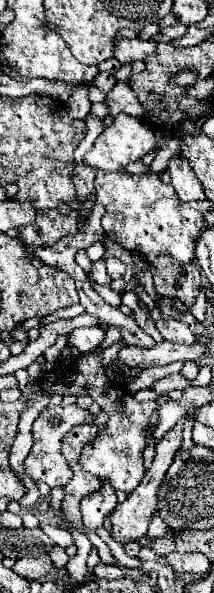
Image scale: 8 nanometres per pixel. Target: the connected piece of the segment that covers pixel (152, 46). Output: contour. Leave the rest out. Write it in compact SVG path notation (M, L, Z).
M120 39L114 43L112 47L114 57L126 65L132 63L134 59L144 59L146 55L156 51L156 43L154 41L142 41L142 39Z

